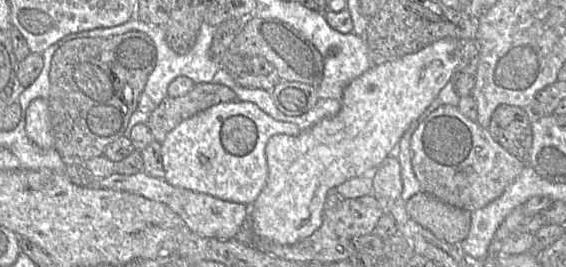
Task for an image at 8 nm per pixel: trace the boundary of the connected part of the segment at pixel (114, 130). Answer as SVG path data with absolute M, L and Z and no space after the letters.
M139 31L112 37L74 39L66 42L54 53L49 73L48 104L54 148L65 165L84 164L90 159L102 156L110 143L124 136L156 61L157 51L153 40Z

